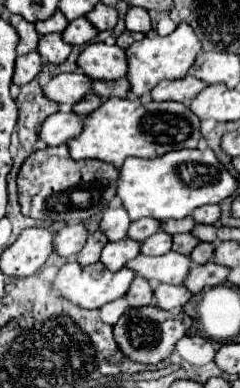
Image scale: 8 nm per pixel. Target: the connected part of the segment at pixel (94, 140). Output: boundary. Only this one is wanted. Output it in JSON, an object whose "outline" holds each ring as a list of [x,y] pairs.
{"outline":[[[107,98],[97,110],[93,110],[83,120],[83,130],[79,136],[67,142],[73,160],[95,158],[109,162],[113,166],[121,166],[125,158],[155,158],[163,156],[171,150],[181,148],[197,148],[201,140],[199,120],[193,112],[181,102],[147,102],[143,104],[139,98]]]}

